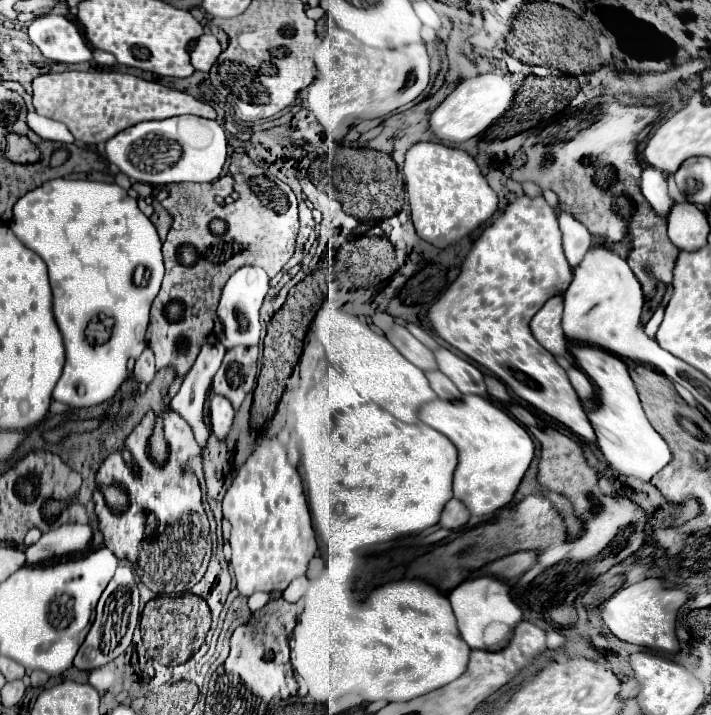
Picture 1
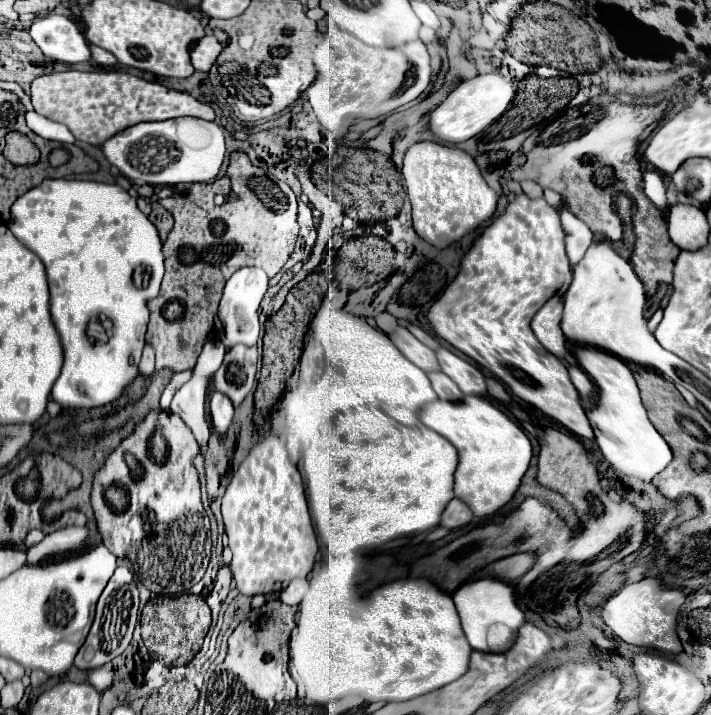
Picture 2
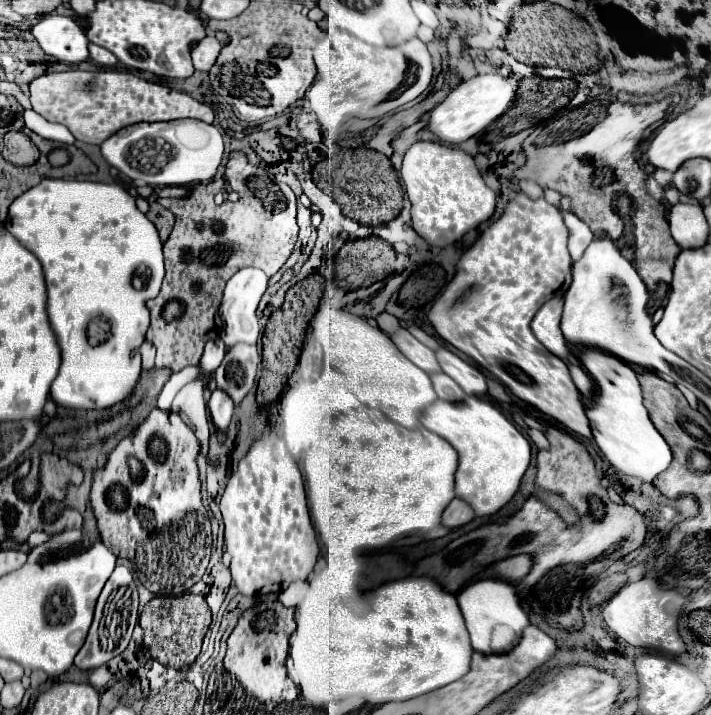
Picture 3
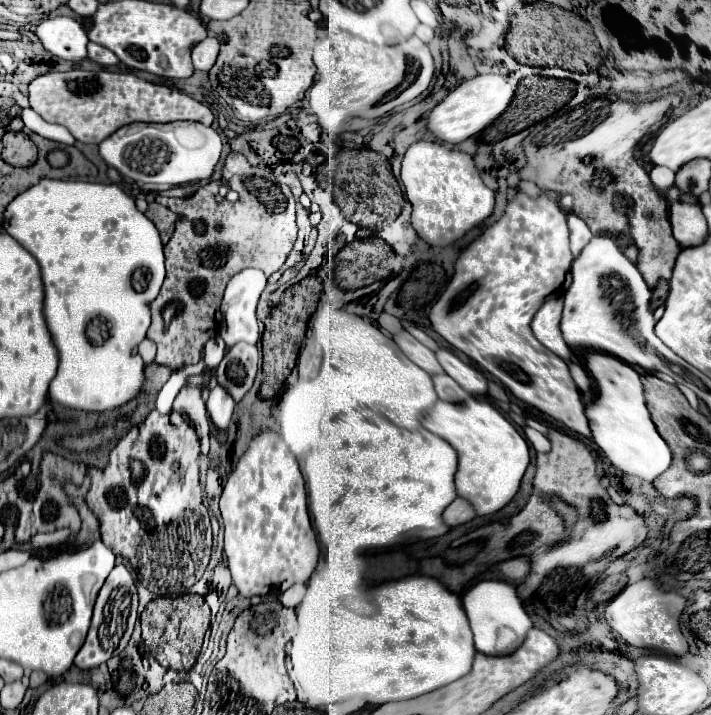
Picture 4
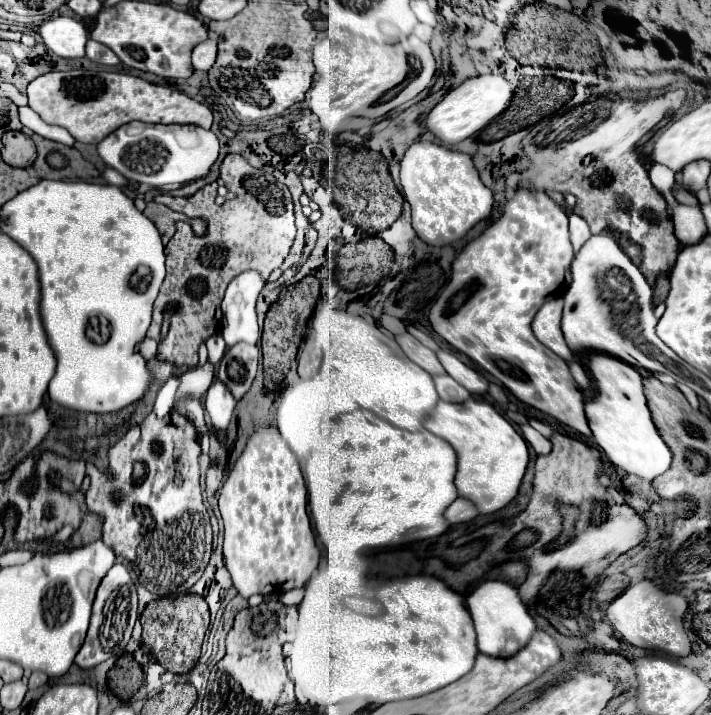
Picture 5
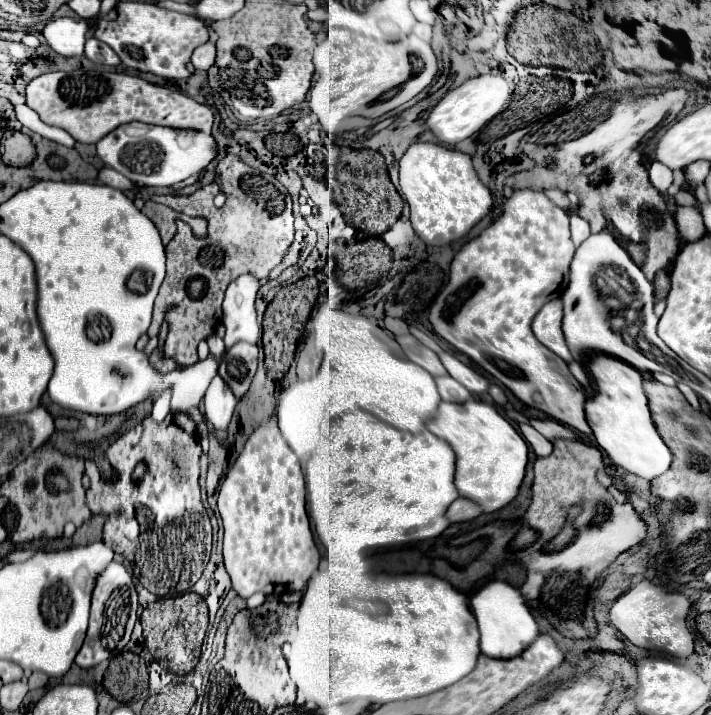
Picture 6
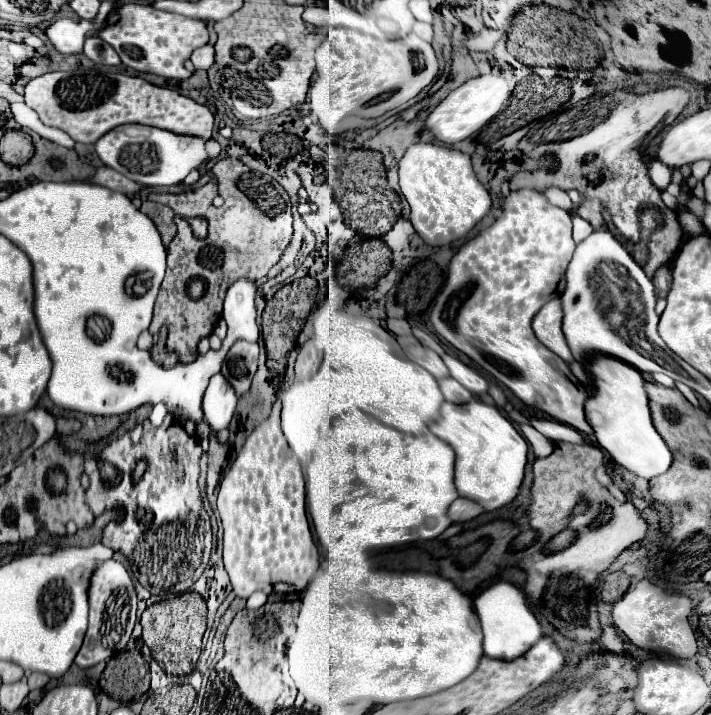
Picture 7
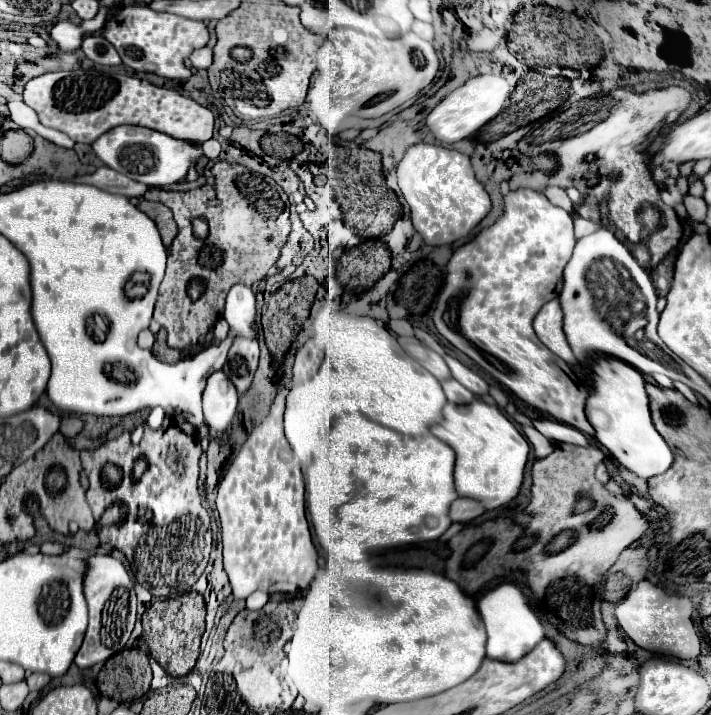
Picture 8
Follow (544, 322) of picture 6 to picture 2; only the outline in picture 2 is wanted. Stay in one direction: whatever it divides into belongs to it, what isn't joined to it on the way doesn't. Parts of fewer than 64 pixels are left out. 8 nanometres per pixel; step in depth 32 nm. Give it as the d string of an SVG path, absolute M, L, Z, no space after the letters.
M554 296L536 312L530 326L538 342L548 352L552 352L558 358L564 358L568 354L568 344L560 330L560 318L562 318L562 298Z

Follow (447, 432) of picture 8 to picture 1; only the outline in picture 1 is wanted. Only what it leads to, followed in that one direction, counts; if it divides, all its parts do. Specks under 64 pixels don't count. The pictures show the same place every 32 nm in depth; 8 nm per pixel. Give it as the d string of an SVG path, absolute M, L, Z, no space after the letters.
M464 394L458 400L432 400L420 408L420 420L452 440L458 448L454 498L466 504L472 516L486 516L506 506L534 458L534 440L528 430L482 396Z

